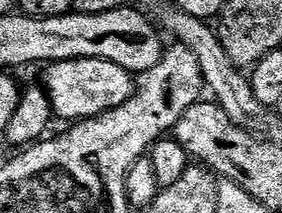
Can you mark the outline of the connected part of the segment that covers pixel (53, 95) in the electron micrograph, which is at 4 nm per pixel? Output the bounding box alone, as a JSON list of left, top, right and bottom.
[42,58,136,124]

